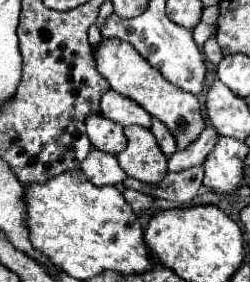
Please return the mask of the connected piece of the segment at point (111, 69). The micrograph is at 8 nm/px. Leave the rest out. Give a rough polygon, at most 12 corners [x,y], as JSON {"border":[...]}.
{"border":[[103,39],[97,69],[189,147],[199,99],[175,89],[125,41]]}

